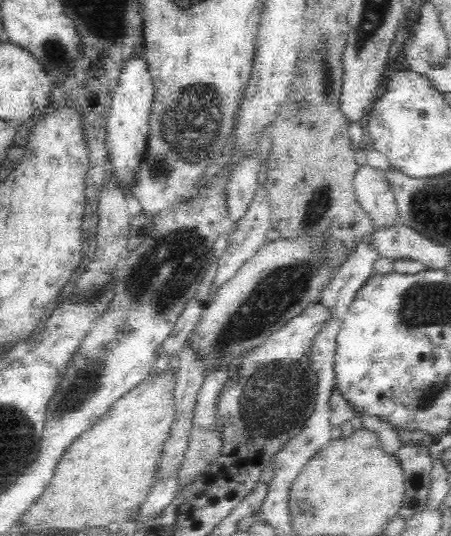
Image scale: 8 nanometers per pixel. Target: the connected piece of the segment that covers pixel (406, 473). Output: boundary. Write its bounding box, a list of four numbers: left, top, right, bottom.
[394,441,433,520]

